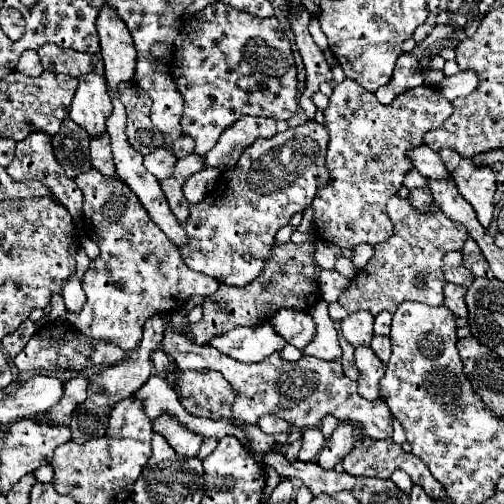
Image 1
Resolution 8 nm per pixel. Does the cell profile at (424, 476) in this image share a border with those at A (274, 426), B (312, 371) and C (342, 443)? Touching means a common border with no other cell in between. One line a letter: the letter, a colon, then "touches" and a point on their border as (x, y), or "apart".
A: apart
B: touches (376, 439)
C: touches (351, 448)

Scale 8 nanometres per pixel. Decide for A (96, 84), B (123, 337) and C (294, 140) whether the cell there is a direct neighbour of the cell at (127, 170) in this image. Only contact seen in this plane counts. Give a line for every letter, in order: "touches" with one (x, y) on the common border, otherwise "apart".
A: touches (110, 115)
B: touches (146, 210)
C: touches (185, 235)

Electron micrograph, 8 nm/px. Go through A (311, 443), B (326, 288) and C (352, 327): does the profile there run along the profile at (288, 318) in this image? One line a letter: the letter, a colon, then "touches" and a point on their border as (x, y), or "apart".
A: apart
B: apart
C: apart

